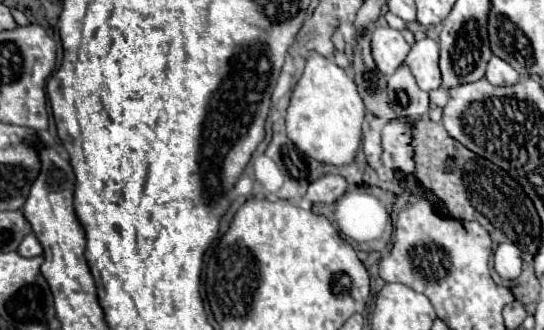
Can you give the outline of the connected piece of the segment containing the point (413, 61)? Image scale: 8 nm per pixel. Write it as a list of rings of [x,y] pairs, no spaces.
[[[423,38],[411,46],[411,52],[405,60],[409,64],[421,90],[431,92],[441,86],[439,70],[439,44],[433,38]]]

